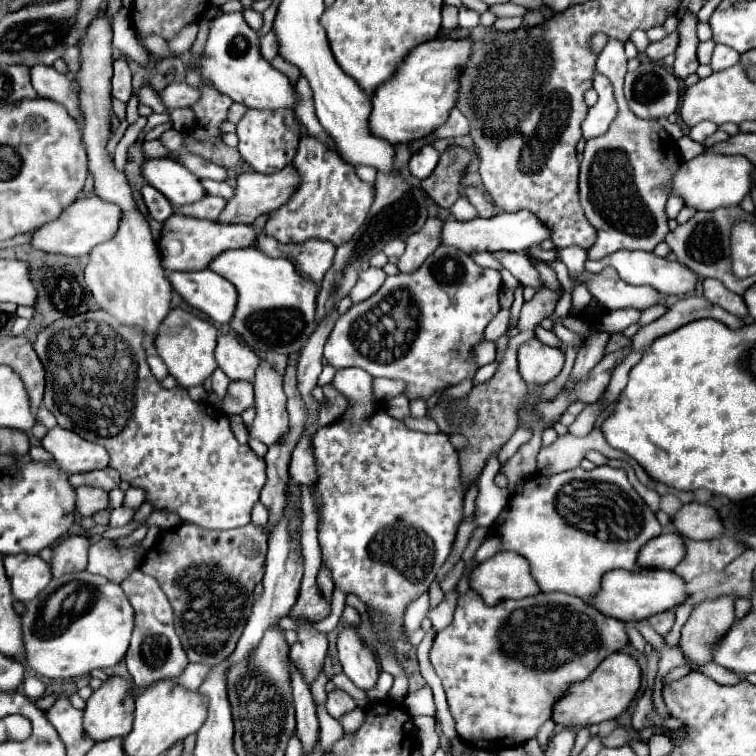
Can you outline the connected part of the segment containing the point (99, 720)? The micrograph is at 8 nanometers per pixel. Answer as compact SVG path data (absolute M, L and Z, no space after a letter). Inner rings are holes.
M109 676L101 688L91 694L83 714L87 736L101 742L131 732L135 712L133 688L133 682L127 678Z

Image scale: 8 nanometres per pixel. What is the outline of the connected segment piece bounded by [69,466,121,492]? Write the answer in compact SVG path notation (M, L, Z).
M111 466L103 468L103 470L91 470L91 472L85 472L85 474L73 474L69 478L69 482L77 488L81 484L89 484L89 486L97 486L97 488L103 488L107 492L111 492L113 488L119 488L119 472Z

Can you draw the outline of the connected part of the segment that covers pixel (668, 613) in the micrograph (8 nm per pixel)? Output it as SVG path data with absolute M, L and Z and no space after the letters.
M665 610L665 612L659 612L655 616L649 618L649 624L655 628L655 632L659 632L661 636L667 634L671 628L673 628L673 622L675 622L675 610Z

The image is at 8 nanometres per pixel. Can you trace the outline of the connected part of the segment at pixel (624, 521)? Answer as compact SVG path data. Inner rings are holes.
M597 466L591 472L583 468L573 468L553 476L535 474L533 480L525 480L523 488L517 494L517 500L509 500L509 508L499 514L493 530L501 540L503 552L511 550L529 560L531 576L539 584L541 592L565 592L583 600L593 598L605 572L615 568L633 570L637 566L639 548L647 540L663 532L651 508L629 484L627 472L623 468L611 466Z

